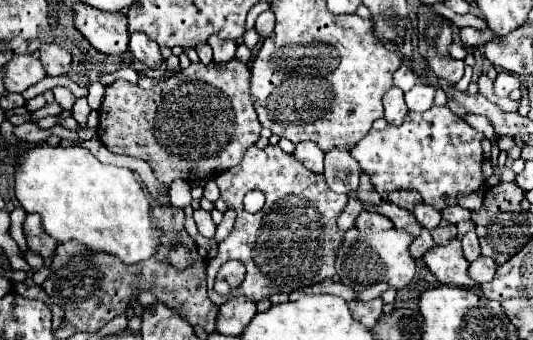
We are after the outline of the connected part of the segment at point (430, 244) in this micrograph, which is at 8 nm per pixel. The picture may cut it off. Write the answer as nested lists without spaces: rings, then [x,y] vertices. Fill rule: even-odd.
[[[422,228],[420,236],[416,236],[416,238],[412,240],[410,254],[412,254],[412,258],[422,258],[422,256],[424,256],[424,252],[426,252],[426,250],[430,250],[430,248],[434,248],[434,246],[436,246],[436,244],[434,244],[434,240],[432,240],[430,232],[428,232],[426,228]]]

